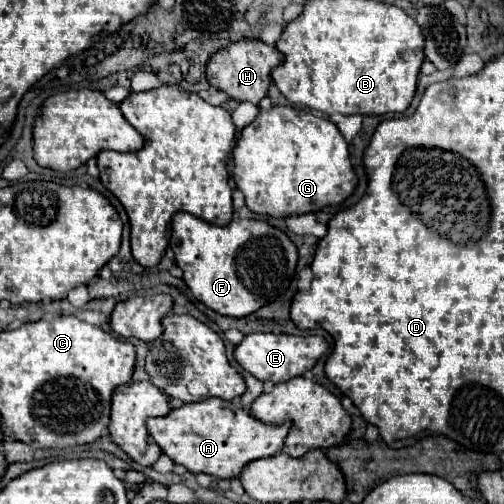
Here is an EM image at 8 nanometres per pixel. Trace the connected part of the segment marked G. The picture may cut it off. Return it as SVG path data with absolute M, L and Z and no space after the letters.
M294 106L260 110L256 120L242 130L232 160L232 176L246 198L246 206L256 214L276 218L340 204L358 184L350 164L348 142L338 126L326 116L316 116Z

